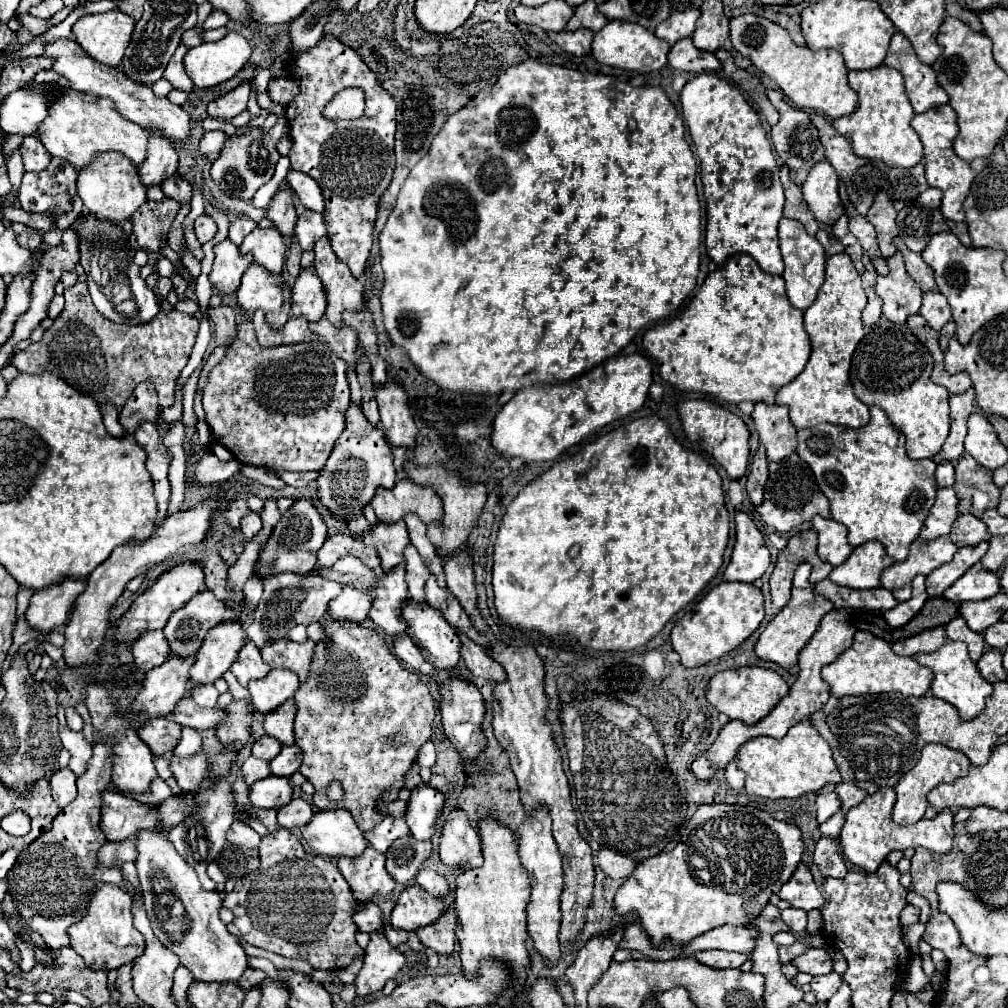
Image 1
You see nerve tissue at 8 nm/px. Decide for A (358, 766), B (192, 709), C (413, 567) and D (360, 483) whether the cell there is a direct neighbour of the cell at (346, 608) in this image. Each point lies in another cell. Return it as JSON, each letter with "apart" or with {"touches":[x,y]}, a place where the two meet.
{"A":{"touches":[343,620]},"B":"apart","C":"apart","D":"apart"}

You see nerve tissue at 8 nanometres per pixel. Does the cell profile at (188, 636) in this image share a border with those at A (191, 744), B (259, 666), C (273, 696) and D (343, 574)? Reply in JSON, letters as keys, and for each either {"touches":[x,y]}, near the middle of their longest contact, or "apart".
{"A":"apart","B":"apart","C":"apart","D":"apart"}

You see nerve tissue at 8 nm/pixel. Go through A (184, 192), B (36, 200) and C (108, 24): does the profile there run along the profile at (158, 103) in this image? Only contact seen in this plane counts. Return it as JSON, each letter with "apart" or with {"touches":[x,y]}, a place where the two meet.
{"A":"apart","B":"apart","C":{"touches":[93,57]}}

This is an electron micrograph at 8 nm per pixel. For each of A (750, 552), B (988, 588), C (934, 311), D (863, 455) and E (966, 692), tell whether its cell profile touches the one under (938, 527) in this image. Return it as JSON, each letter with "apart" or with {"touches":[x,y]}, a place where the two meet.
{"A":"apart","B":"apart","C":"apart","D":{"touches":[928,513]},"E":"apart"}

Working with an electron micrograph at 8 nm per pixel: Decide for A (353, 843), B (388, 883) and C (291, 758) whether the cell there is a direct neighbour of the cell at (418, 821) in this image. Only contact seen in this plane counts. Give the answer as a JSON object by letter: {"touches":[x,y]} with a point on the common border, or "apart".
{"A":"apart","B":"apart","C":"apart"}

